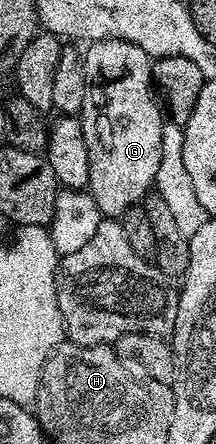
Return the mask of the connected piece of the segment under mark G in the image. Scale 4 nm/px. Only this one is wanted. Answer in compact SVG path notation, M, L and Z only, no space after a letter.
M97 39L90 44L87 56L81 59L85 73L85 101L81 122L85 145L89 149L89 181L87 187L103 217L121 217L130 207L137 207L147 198L155 185L157 165L161 165L161 133L164 112L157 102L151 82L151 56L129 41Z

